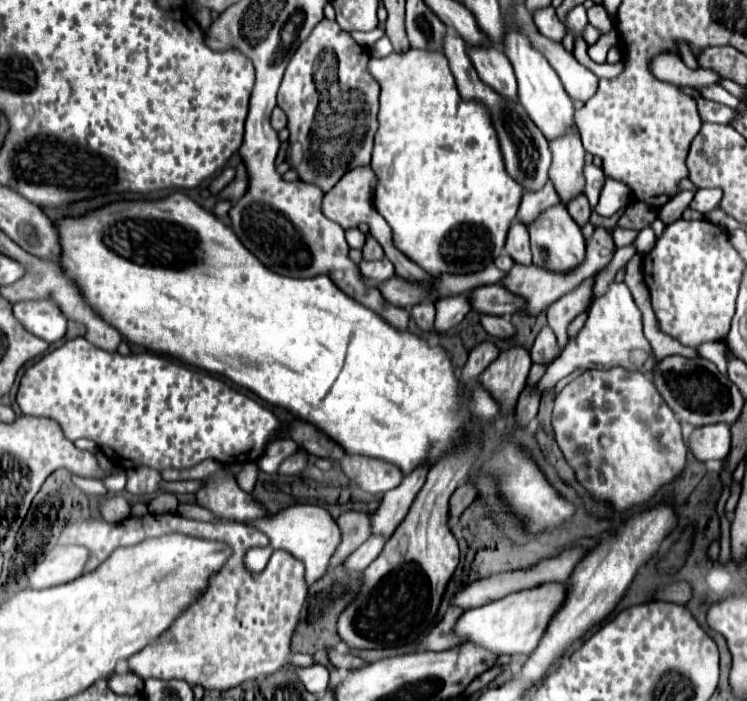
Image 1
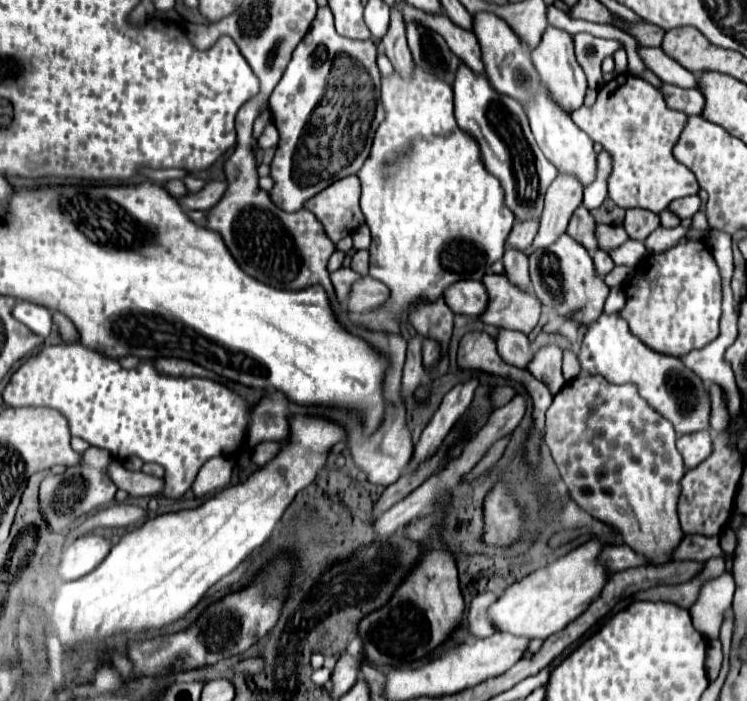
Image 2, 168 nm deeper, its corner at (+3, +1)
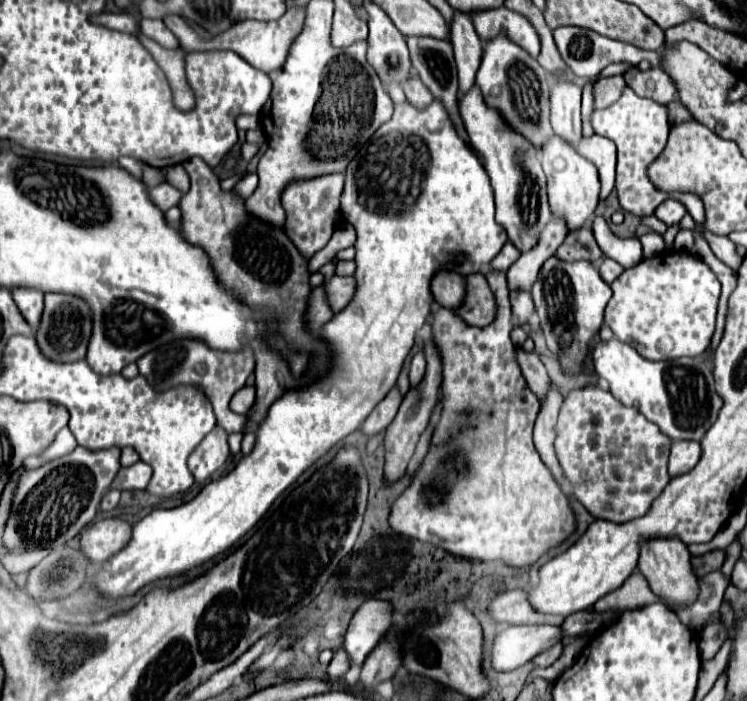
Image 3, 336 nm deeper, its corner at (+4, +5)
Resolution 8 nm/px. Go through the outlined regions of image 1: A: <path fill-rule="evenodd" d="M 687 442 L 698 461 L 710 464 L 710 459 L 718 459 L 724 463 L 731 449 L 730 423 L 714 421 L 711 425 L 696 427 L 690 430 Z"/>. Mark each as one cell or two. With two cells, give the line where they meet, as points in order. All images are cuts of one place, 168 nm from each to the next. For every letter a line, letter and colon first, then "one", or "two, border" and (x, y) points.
A: one

